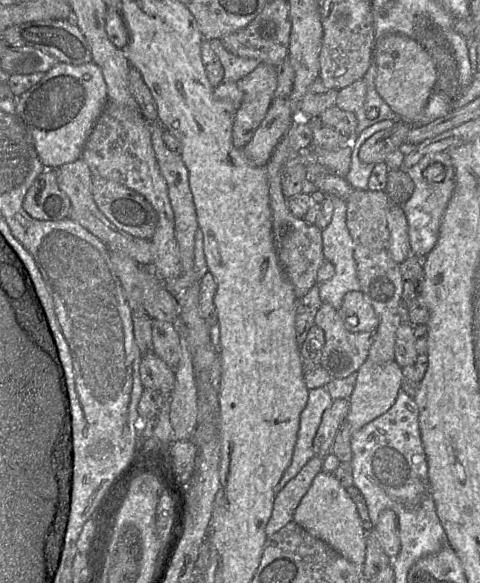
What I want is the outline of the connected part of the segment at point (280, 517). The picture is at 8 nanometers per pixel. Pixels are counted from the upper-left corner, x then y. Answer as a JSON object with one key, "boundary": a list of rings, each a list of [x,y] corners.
{"boundary":[[[312,457],[300,472],[276,494],[272,513],[266,525],[267,537],[282,529],[293,520],[301,499],[309,490],[316,475],[322,471],[322,457]]]}

